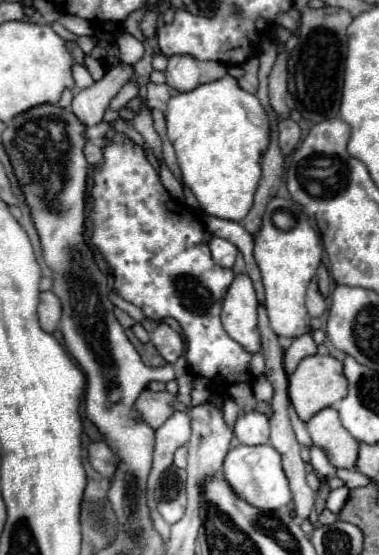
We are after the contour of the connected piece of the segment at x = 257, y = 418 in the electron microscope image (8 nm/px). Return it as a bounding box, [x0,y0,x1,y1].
[234,411,270,445]

